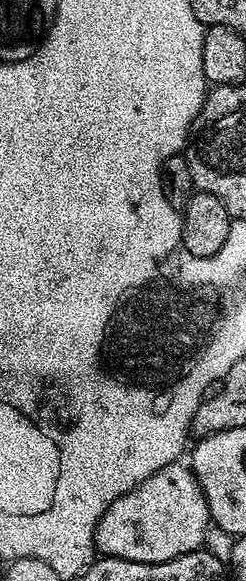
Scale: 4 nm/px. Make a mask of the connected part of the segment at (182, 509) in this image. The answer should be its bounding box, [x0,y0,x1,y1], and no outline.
[93,461,211,563]

